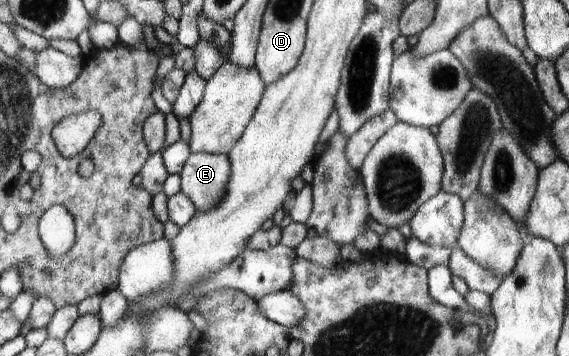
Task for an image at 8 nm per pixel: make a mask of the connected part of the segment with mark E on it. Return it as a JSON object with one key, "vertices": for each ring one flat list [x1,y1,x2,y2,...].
{"vertices":[[190,153,180,172,181,191,191,198,198,211,217,207,230,178,230,161,225,154]]}

